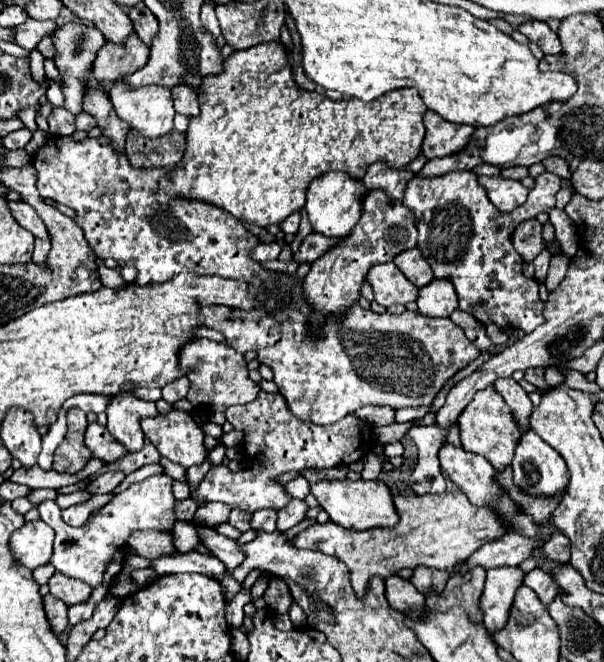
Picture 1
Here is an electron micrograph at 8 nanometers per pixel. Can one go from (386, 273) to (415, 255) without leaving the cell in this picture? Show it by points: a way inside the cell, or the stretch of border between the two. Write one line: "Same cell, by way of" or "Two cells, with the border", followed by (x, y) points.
Two cells, with the border (393, 261), (402, 271), (402, 274), (419, 289)

